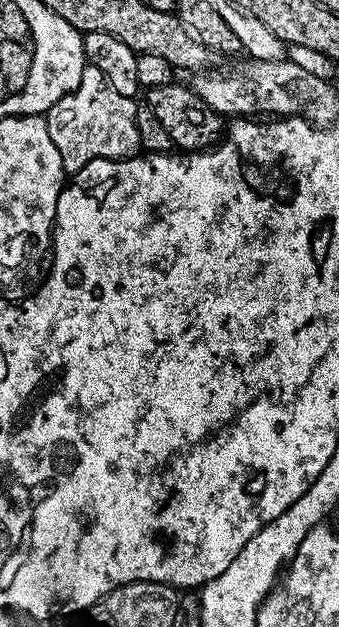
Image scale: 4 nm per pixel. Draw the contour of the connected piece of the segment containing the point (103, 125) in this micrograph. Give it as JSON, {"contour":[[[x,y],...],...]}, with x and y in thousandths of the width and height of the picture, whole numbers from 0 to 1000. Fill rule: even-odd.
{"contour":[[[257,102],[242,124],[215,148],[195,148],[136,182],[142,215],[177,241],[183,268],[198,278],[236,274],[263,257],[283,254],[369,254],[392,250],[416,239],[413,211],[401,196],[404,166],[398,156],[354,152],[283,113]]]}

